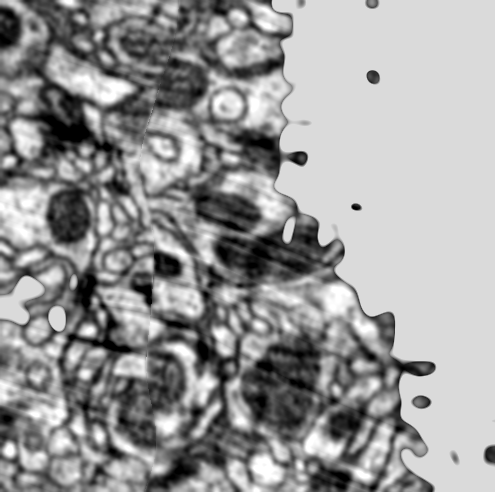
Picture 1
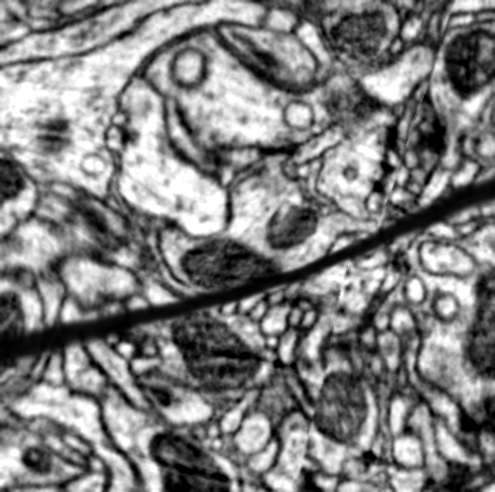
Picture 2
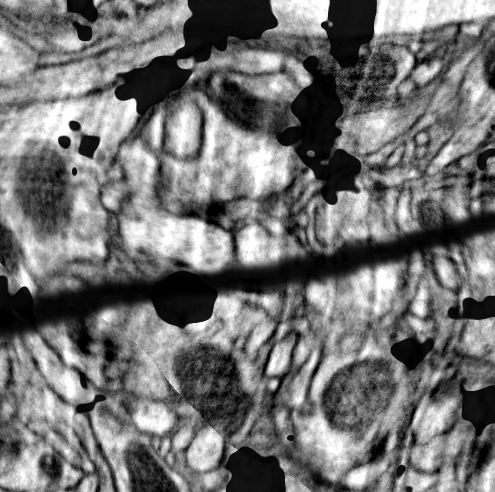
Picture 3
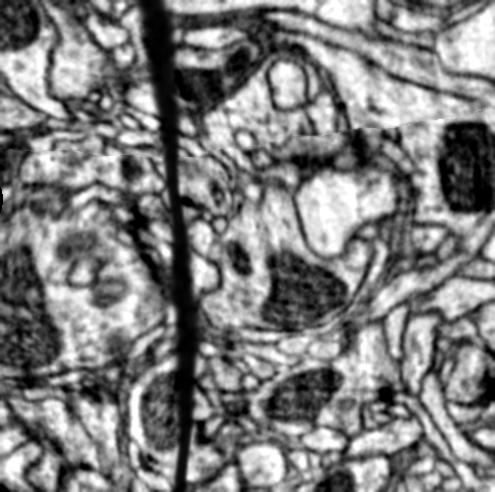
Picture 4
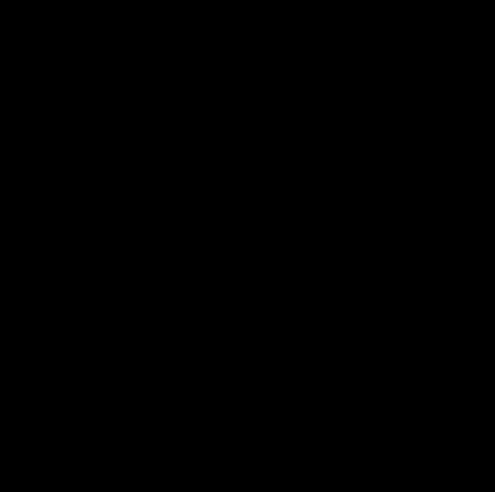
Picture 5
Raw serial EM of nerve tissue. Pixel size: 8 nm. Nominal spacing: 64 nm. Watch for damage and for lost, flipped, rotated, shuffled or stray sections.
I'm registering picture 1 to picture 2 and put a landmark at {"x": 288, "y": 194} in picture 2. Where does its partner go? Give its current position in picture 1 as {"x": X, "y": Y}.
{"x": 239, "y": 186}

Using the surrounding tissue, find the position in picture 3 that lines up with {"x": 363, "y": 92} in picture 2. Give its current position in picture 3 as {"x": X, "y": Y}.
{"x": 359, "y": 124}

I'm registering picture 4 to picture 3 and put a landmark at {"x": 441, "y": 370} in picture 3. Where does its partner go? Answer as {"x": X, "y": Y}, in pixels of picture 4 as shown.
{"x": 108, "y": 381}

